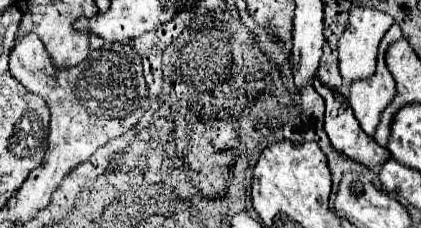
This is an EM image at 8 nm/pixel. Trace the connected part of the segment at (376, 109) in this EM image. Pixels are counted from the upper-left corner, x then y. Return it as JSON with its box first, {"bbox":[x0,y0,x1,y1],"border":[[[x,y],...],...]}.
{"bbox":[348,22,402,136],"border":[[[394,22],[394,26],[388,30],[388,34],[384,34],[384,38],[380,42],[378,60],[376,60],[378,62],[376,74],[372,74],[372,78],[362,78],[362,80],[356,80],[350,84],[348,102],[354,110],[356,120],[360,122],[360,128],[368,136],[374,136],[374,130],[380,122],[382,110],[392,102],[392,98],[396,94],[396,82],[394,82],[390,70],[386,68],[384,52],[388,48],[388,44],[398,38],[402,38],[402,30]]]}

